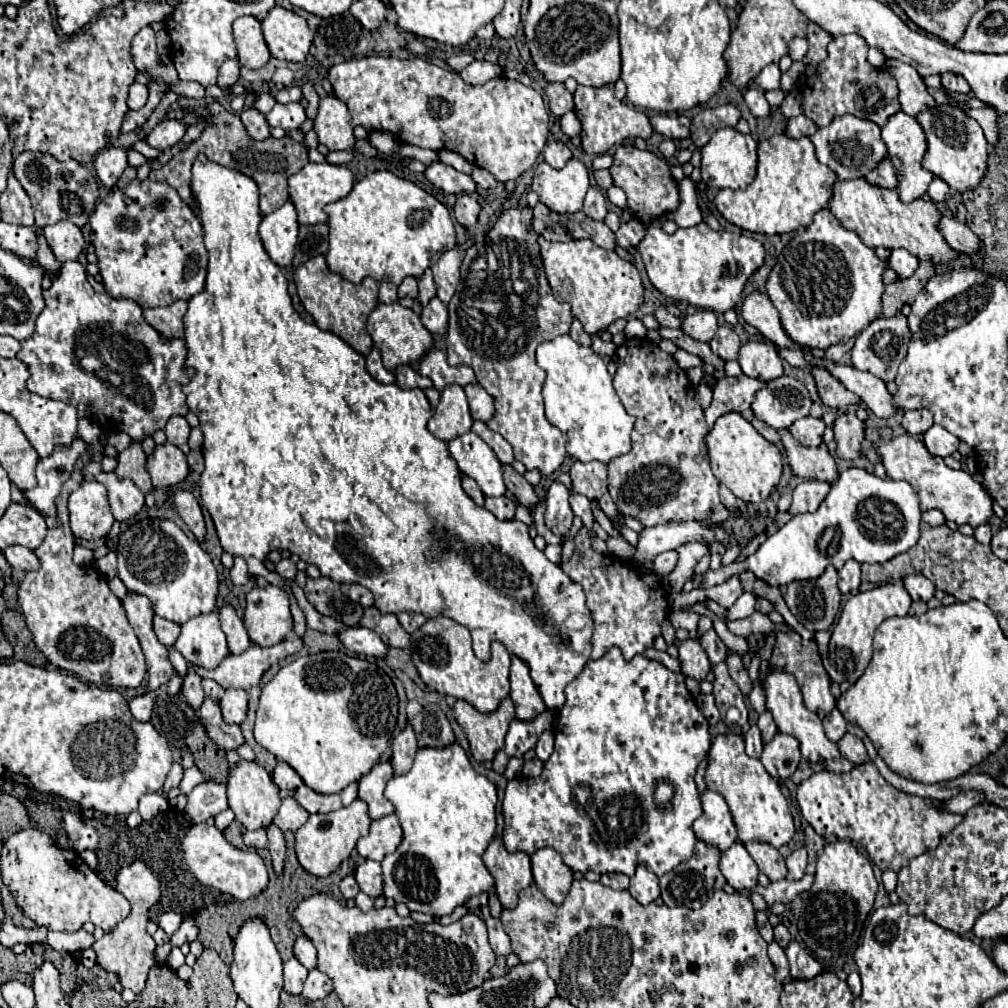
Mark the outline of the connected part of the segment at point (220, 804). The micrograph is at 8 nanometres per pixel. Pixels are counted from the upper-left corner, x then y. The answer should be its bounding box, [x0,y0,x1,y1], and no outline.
[194,782,228,822]

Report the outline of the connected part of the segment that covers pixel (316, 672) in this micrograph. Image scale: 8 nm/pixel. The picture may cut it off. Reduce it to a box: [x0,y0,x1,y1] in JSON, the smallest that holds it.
[254,652,396,794]

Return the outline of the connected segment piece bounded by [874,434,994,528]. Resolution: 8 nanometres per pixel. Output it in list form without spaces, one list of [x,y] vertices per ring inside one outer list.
[[[902,434],[888,442],[882,442],[882,440],[876,442],[874,450],[884,464],[886,474],[892,480],[906,480],[914,486],[914,490],[920,498],[922,512],[936,508],[946,516],[946,520],[952,520],[958,526],[970,524],[972,528],[980,526],[982,522],[988,522],[988,518],[994,514],[992,498],[982,490],[982,486],[978,482],[974,482],[974,478],[968,472],[952,470],[944,464],[942,458],[932,458],[922,440],[916,440],[910,434]]]

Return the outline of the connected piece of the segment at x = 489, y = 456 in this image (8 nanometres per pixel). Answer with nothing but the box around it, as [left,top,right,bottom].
[448,432,504,496]

